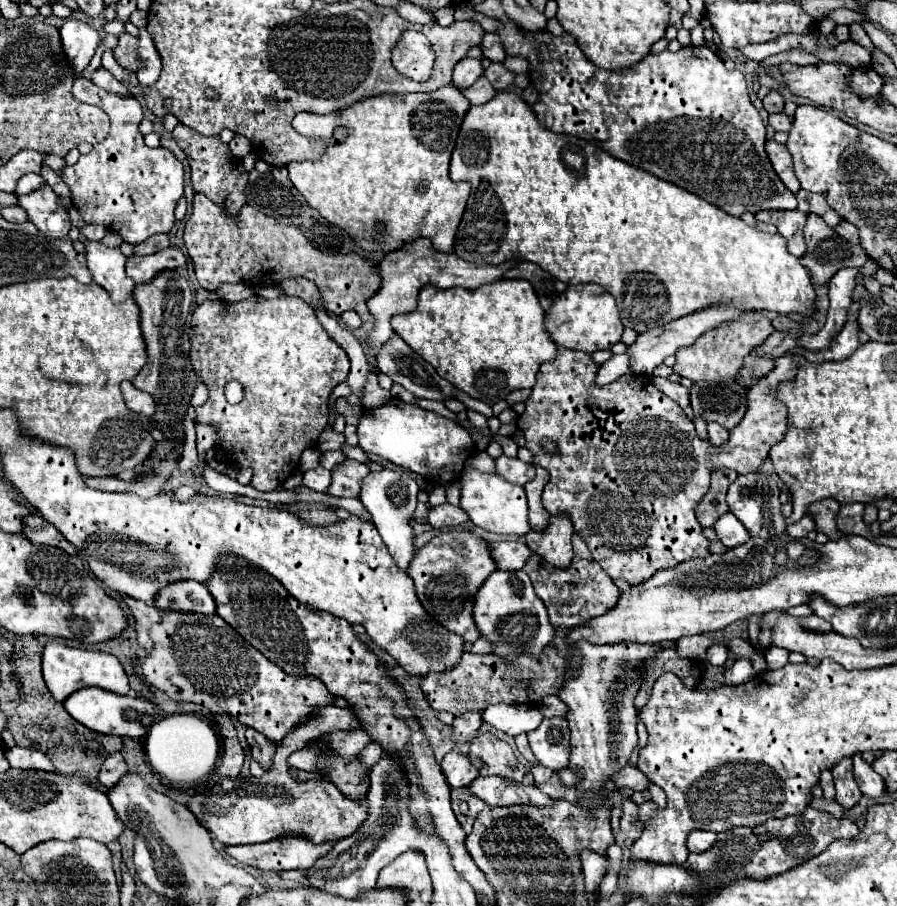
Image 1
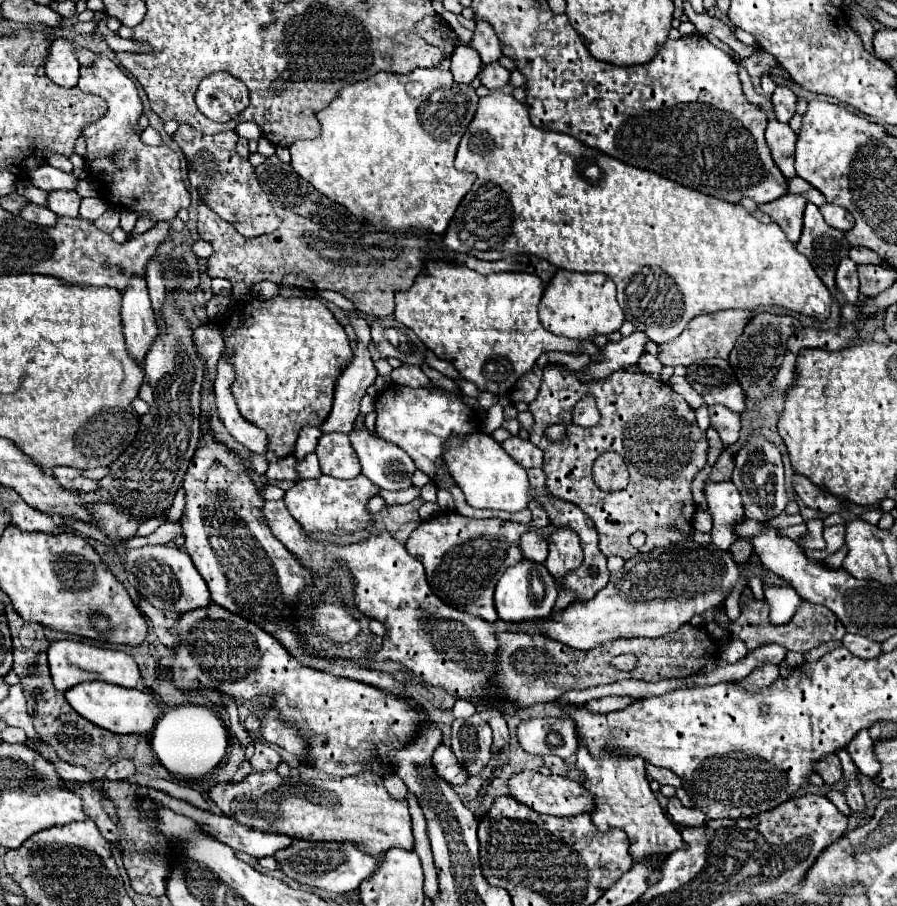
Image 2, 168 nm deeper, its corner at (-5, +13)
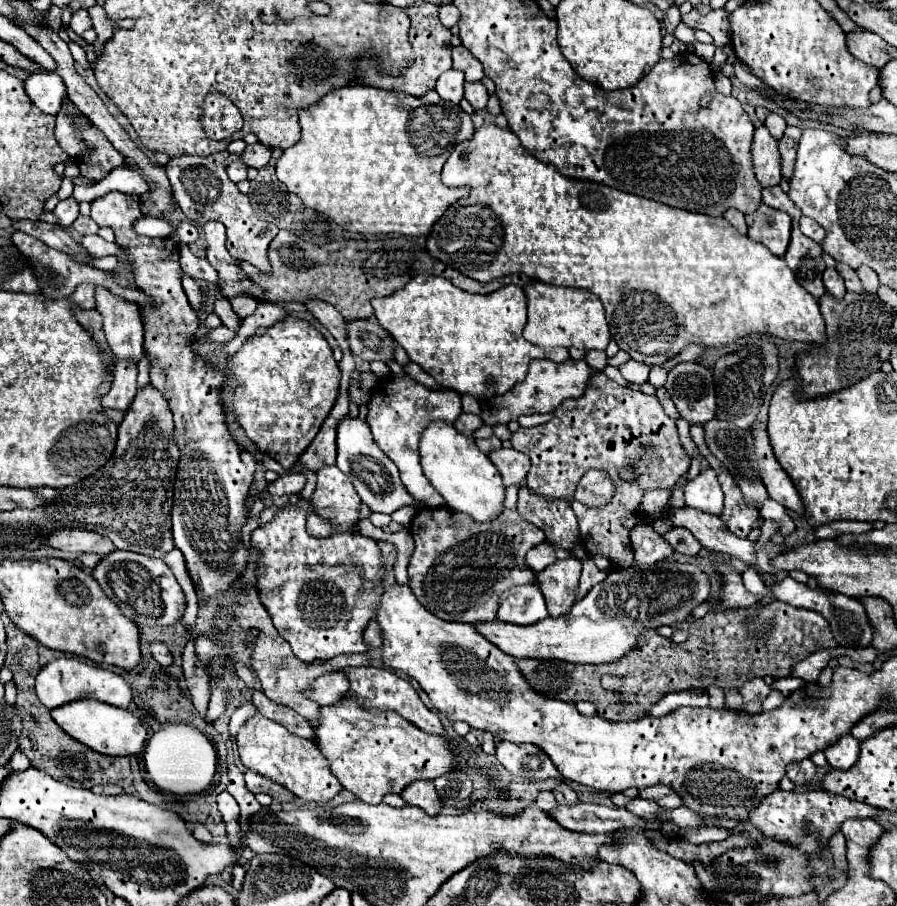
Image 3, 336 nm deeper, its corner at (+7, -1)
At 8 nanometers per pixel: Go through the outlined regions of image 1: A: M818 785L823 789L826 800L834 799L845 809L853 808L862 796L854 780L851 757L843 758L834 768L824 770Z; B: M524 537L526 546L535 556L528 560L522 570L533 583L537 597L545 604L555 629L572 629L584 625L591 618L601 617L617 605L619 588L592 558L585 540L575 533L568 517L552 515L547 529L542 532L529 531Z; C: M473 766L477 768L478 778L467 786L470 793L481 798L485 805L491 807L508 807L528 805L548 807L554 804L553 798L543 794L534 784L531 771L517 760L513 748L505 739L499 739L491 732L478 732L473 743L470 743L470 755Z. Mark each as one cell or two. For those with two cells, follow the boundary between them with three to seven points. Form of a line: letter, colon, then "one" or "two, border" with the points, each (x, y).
A: two, border (831, 769), (830, 772), (835, 788), (834, 798)
B: two, border (574, 532), (571, 537), (573, 556), (566, 567), (554, 567), (542, 557), (535, 556)
C: two, border (479, 776), (496, 775), (508, 777), (514, 781), (533, 784)

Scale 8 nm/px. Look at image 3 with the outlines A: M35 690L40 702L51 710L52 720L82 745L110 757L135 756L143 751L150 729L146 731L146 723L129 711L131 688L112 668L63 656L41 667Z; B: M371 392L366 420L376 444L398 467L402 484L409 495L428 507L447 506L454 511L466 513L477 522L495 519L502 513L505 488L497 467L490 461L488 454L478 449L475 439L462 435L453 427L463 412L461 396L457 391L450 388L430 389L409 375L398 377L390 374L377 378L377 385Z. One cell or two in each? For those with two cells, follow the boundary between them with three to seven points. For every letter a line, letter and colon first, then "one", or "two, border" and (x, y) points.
A: two, border (127, 709), (91, 698), (79, 698), (56, 706), (51, 710)
B: two, border (452, 424), (434, 420), (424, 428), (418, 441), (422, 473), (445, 505)

